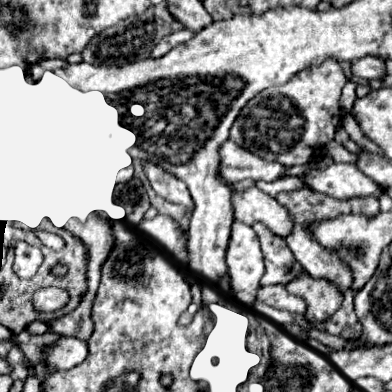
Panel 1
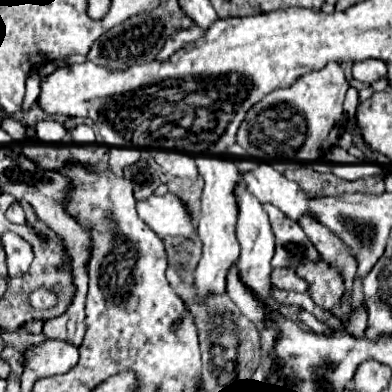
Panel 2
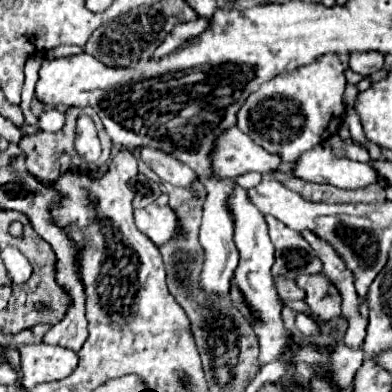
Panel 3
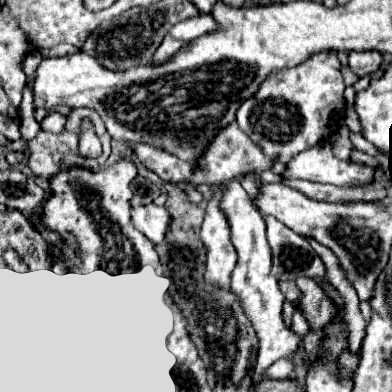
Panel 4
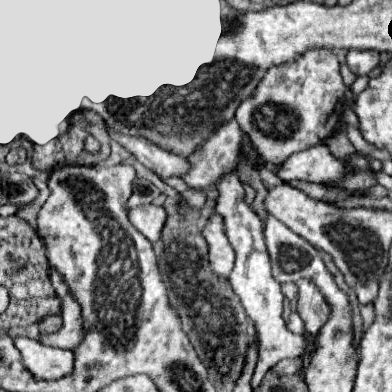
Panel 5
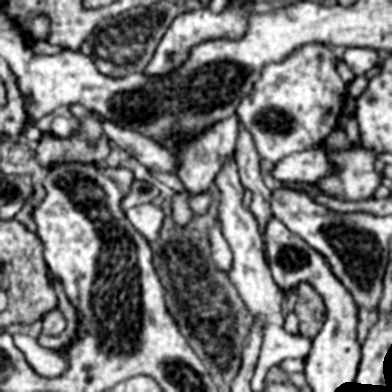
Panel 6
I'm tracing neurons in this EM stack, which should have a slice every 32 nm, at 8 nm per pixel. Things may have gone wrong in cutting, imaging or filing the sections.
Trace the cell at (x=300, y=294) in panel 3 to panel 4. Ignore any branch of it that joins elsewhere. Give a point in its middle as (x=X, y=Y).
(x=291, y=291)

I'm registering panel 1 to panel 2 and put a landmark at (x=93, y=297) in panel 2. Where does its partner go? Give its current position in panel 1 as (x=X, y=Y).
(x=104, y=292)

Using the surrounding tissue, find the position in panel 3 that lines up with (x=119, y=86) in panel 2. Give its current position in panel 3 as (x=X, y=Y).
(x=119, y=78)

